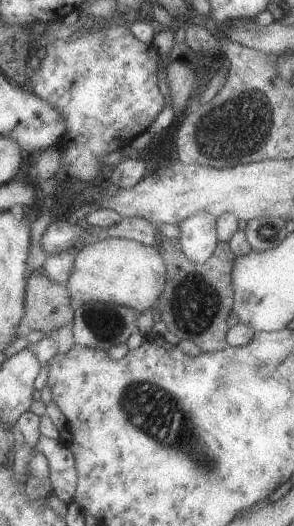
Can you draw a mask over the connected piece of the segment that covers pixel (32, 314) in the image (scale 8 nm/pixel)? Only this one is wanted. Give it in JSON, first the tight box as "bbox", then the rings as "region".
{"bbox":[20,268,76,336],"region":[[[40,268],[26,275],[25,313],[20,324],[23,331],[38,330],[45,332],[45,336],[55,336],[56,330],[63,324],[73,323],[75,310],[76,306],[72,306],[68,285],[51,281]]]}

